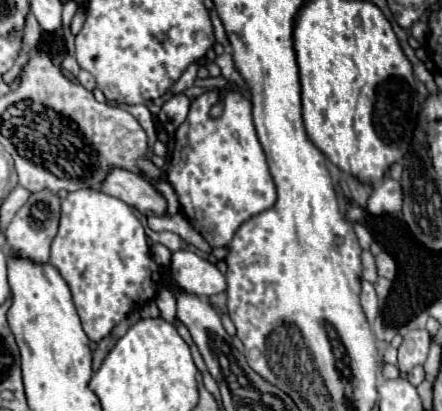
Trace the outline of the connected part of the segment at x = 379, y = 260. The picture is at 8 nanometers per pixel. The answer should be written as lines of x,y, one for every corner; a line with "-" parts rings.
382,251
376,257
376,265
378,265
378,275
380,277
386,277
390,281
396,277
396,263
394,263
394,259
386,251

